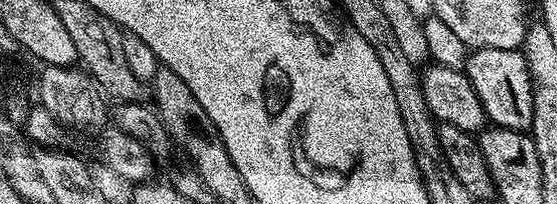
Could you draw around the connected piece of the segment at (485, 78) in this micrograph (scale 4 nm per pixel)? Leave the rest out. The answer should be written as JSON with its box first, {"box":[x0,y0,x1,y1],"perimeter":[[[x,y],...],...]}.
{"box":[467,49,533,131],"perimeter":[[[473,49],[467,57],[469,82],[483,103],[486,118],[502,129],[529,131],[533,128],[533,92],[527,59],[521,49]]]}

